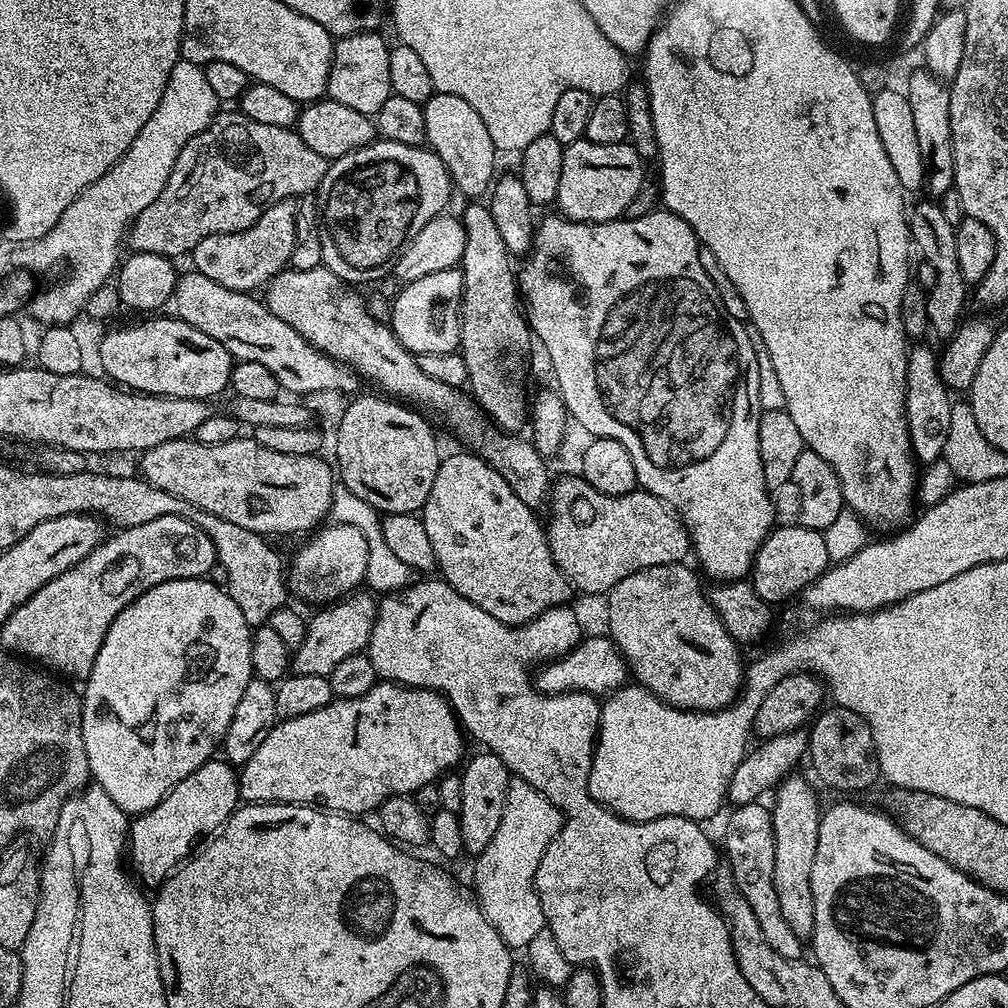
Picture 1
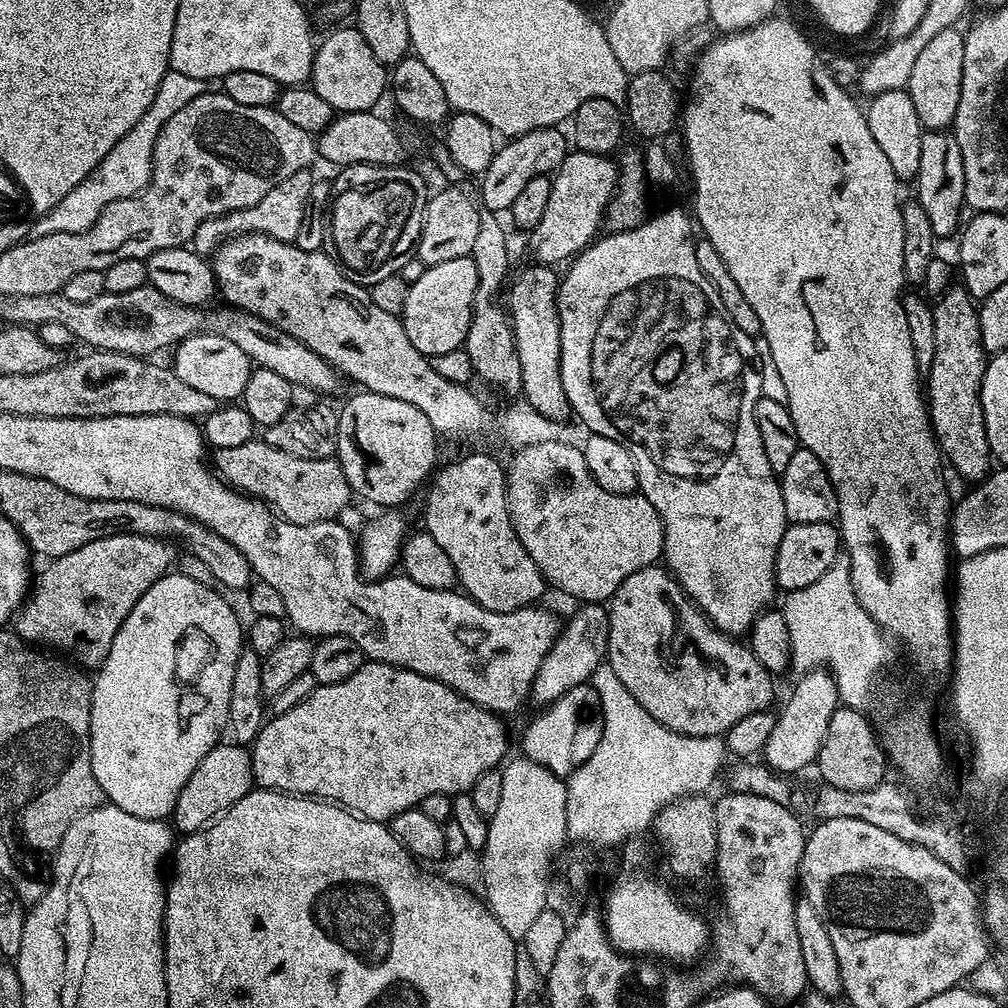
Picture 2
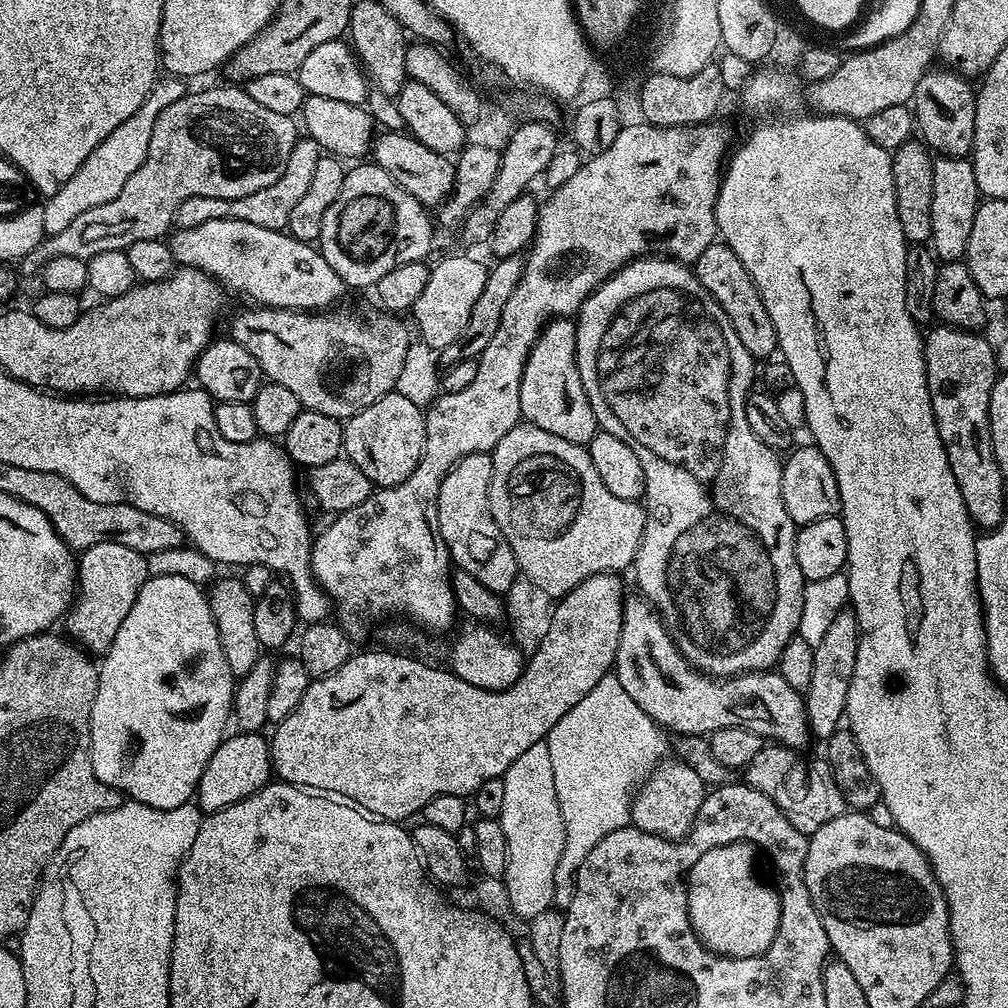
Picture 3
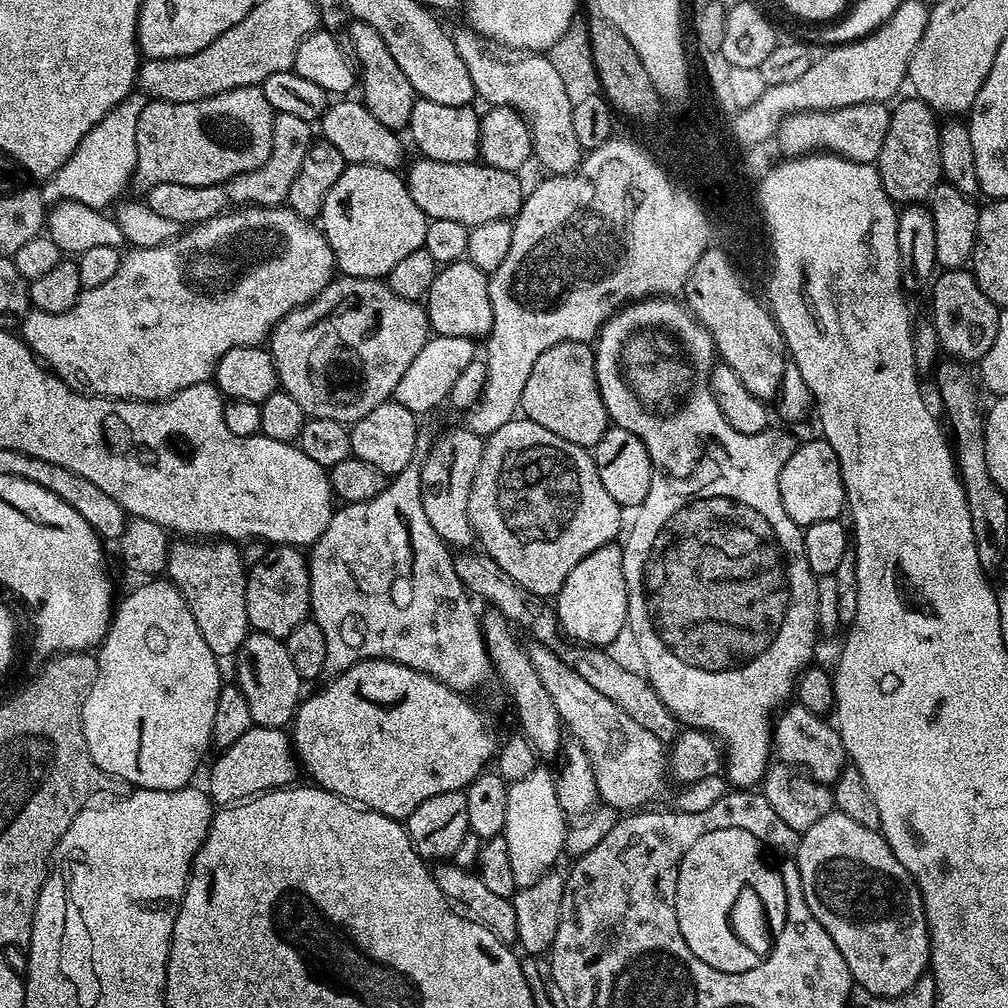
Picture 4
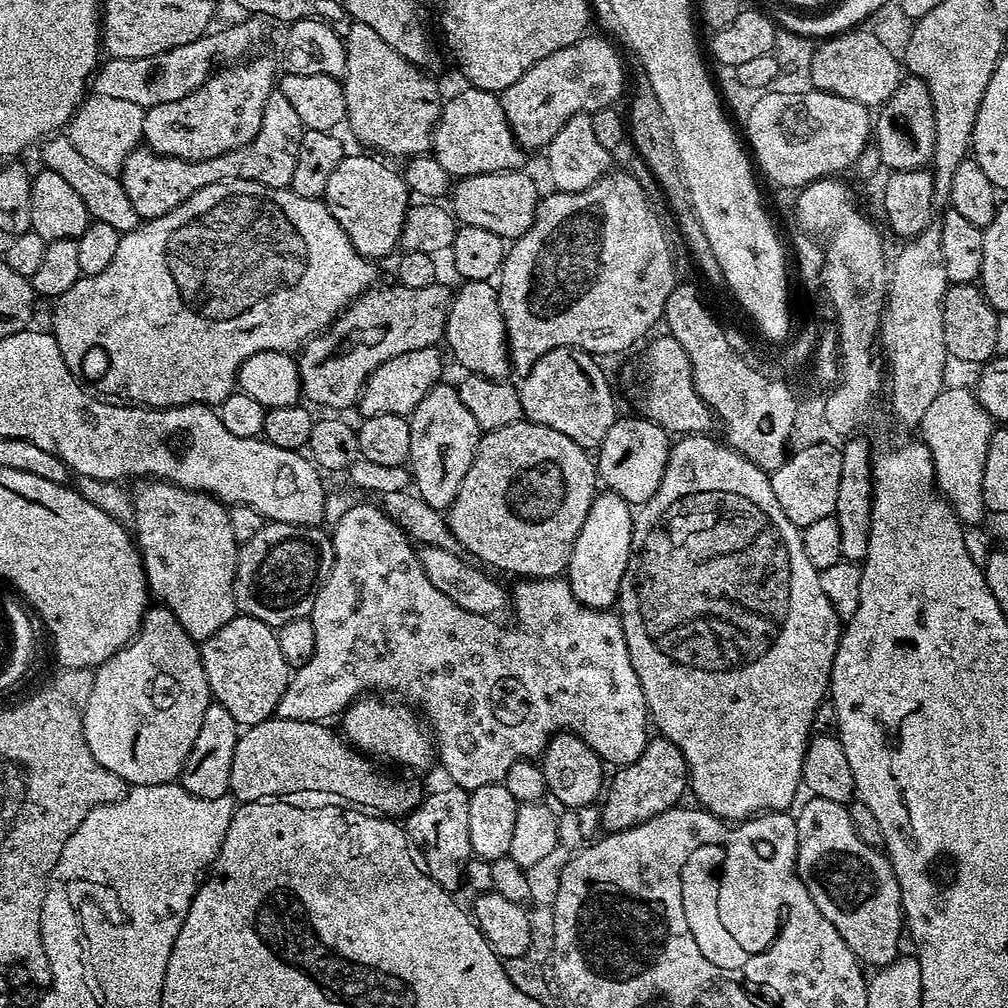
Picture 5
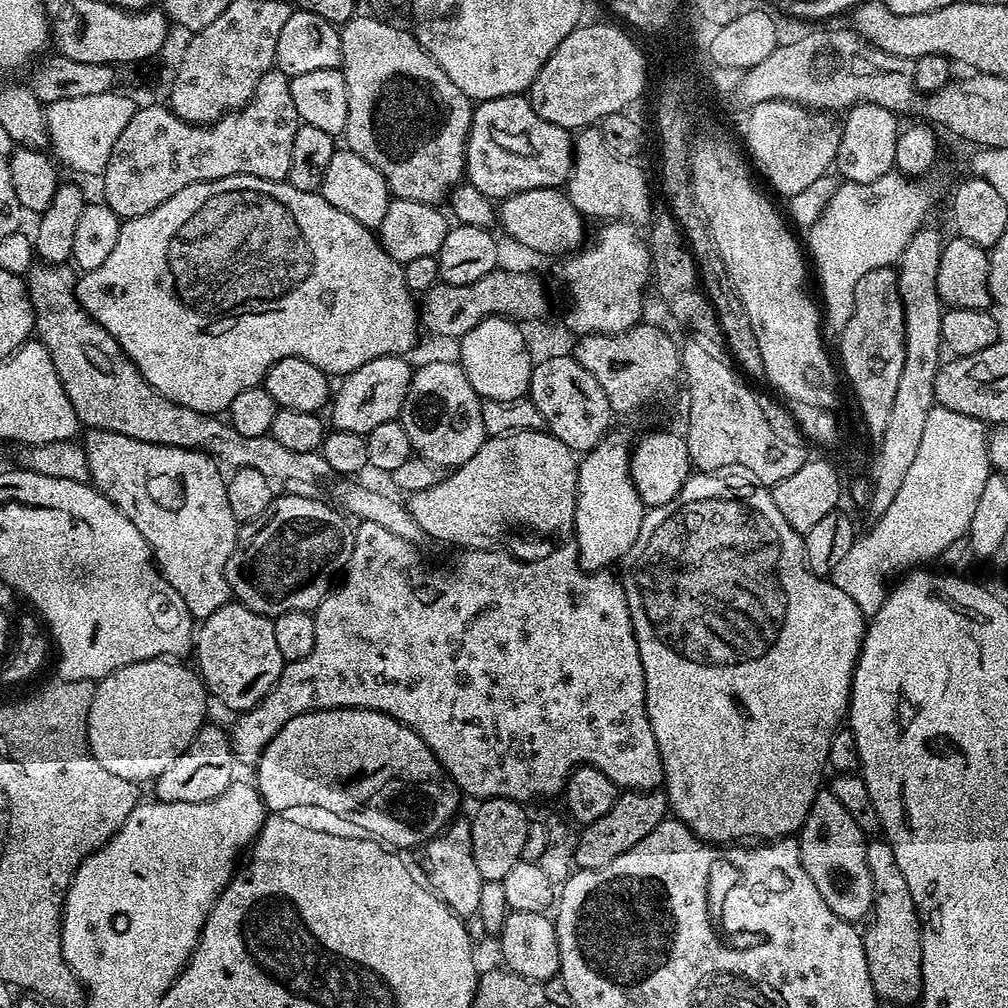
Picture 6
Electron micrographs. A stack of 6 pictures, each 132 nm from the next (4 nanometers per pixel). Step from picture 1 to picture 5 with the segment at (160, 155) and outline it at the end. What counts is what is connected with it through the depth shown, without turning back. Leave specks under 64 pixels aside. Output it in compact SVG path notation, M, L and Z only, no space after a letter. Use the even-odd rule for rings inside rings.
M92 94L68 121L66 135L70 142L74 142L74 146L78 146L78 154L94 162L94 166L119 173L128 155L143 141L145 111L142 106L134 106L134 102Z

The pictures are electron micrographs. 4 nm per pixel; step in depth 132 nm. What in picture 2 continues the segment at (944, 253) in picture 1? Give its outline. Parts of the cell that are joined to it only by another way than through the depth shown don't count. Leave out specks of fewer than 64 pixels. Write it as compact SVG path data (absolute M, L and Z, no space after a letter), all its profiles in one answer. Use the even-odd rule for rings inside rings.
M949 286L939 293L938 299L932 304L932 313L934 314L934 366L926 374L926 403L928 406L928 416L932 419L932 432L936 436L936 444L939 446L943 459L952 463L952 468L964 480L979 482L989 475L993 467L992 451L990 442L986 438L986 422L982 418L982 402L980 401L980 387L984 377L984 366L986 363L986 353L982 346L982 334L980 333L980 313L978 311L977 301L962 286Z

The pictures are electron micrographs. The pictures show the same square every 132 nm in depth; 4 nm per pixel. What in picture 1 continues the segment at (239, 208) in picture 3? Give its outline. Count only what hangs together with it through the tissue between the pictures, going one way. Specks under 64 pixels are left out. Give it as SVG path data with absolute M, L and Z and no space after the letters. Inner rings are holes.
M295 199L279 200L246 230L202 238L190 253L191 267L218 282L218 286L226 286L226 290L252 294L257 291L255 288L263 289L278 273L289 267L296 241L297 207Z

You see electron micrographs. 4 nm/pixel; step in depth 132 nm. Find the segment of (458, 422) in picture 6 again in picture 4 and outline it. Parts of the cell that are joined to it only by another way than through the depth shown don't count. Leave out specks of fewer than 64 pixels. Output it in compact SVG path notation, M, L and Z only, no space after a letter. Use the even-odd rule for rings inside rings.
M466 426L452 428L435 437L428 456L420 465L420 489L422 490L422 510L426 510L426 518L430 518L430 526L444 539L444 543L456 550L467 549L468 543L473 543L474 533L468 521L468 503L470 502L470 486L474 482L474 474L482 462L482 450L485 437L471 432Z

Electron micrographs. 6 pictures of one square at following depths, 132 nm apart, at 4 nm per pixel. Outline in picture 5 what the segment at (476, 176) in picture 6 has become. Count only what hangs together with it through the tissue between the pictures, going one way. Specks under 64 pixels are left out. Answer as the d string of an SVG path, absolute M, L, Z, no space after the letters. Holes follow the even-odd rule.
M464 86L457 96L452 96L449 100L447 97L443 101L430 152L442 170L446 170L453 178L515 172L525 167L525 149L516 143L508 119L504 117L500 96L471 86Z

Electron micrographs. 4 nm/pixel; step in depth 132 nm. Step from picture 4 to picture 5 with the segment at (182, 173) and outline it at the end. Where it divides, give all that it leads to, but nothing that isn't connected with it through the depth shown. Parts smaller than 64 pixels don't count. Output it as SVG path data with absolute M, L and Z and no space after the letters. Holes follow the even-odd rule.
M264 55L221 67L194 94L147 109L143 143L159 156L183 160L209 160L246 146L262 126L266 102L278 76L277 61Z

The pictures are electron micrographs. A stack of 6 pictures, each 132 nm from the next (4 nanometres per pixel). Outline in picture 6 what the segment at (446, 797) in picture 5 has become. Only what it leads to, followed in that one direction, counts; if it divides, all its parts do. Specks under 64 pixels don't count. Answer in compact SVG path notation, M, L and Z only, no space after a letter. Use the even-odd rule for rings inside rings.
M457 815L448 823L444 831L438 833L433 840L421 844L418 849L420 868L424 871L423 879L433 894L443 904L461 918L476 916L478 901L482 895L484 879L478 874L478 866L474 863L474 842L472 841L472 821L467 815Z

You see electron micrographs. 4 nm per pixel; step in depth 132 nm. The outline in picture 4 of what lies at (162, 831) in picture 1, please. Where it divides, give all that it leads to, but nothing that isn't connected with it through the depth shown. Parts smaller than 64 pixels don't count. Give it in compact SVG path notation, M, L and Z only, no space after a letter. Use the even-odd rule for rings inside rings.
M253 726L246 730L246 734L242 734L242 738L238 738L238 742L223 749L219 755L212 764L212 773L206 785L206 791L216 806L239 804L259 796L261 792L289 787L298 773L298 761L289 733L278 728Z

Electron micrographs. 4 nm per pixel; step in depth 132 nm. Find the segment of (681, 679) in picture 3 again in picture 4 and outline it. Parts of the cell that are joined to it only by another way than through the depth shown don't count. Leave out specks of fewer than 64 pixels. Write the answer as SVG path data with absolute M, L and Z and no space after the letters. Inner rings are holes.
M797 702L789 703L775 717L772 725L772 746L780 762L800 769L820 784L831 786L835 784L838 774L842 774L846 753L835 723L828 721L827 724L826 721L828 720L823 715L812 713Z

